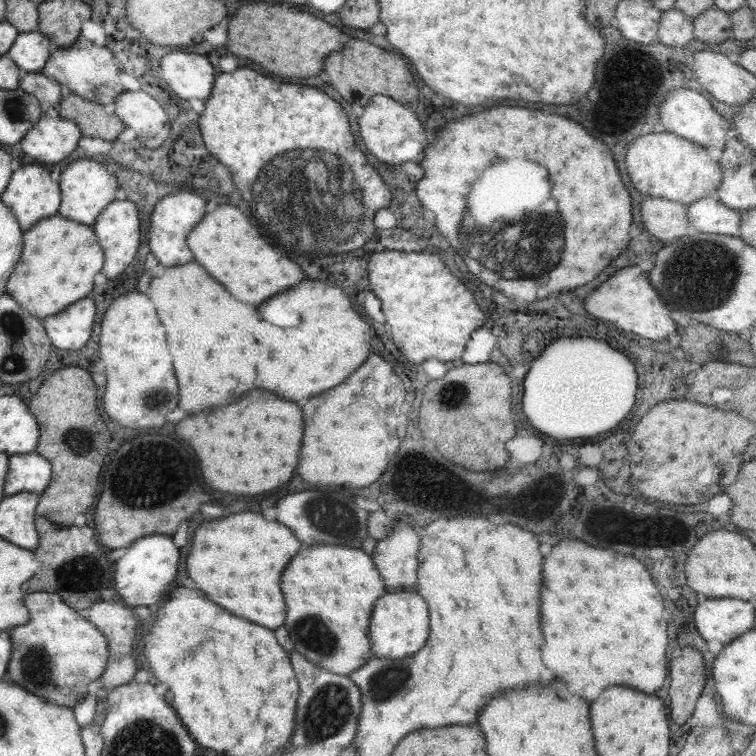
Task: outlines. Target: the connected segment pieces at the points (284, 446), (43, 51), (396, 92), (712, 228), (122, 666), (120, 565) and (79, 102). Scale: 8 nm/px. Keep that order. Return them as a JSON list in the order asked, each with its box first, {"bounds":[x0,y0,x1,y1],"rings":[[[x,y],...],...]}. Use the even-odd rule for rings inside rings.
[{"bounds":[175,390,303,494],"rings":[[[249,390],[237,404],[207,416],[197,414],[181,420],[175,426],[175,434],[195,450],[207,486],[229,494],[263,494],[289,482],[293,476],[303,422],[299,406],[267,390]]]},{"bounds":[6,32,52,72],"rings":[[[21,32],[13,39],[12,47],[6,52],[22,72],[40,72],[52,45],[49,38],[37,32]]]},{"bounds":[323,38,417,106],"rings":[[[351,38],[347,44],[343,45],[341,51],[333,52],[331,58],[327,58],[323,66],[325,66],[325,74],[329,76],[329,84],[347,102],[357,102],[359,106],[365,106],[368,104],[367,100],[371,99],[373,95],[380,94],[405,106],[417,98],[417,90],[413,86],[409,68],[405,74],[405,62],[399,56],[389,54],[389,51],[365,40]],[[329,60],[331,60],[331,64],[329,64]]]},{"bounds":[687,196,740,236],"rings":[[[714,196],[687,205],[689,228],[713,235],[739,236],[740,212],[727,208]]]},{"bounds":[87,604,138,691],"rings":[[[93,604],[89,608],[89,614],[87,614],[87,620],[101,632],[101,635],[105,637],[107,643],[107,664],[105,664],[105,670],[101,672],[101,676],[97,678],[101,682],[101,686],[110,691],[117,686],[132,682],[133,674],[135,674],[138,664],[136,661],[135,653],[133,648],[133,630],[135,630],[135,618],[133,614],[123,608],[121,604]]]},{"bounds":[115,536,179,606],"rings":[[[145,536],[131,544],[131,548],[115,562],[115,592],[125,604],[149,606],[159,602],[177,574],[179,550],[166,536]]]},{"bounds":[58,92,124,142],"rings":[[[64,92],[58,103],[58,118],[74,122],[83,136],[113,142],[124,128],[123,122],[117,116],[107,114],[101,105],[81,96]]]}]

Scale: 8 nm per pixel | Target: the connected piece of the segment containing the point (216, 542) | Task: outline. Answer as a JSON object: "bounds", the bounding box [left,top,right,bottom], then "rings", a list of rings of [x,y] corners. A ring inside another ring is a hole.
{"bounds":[187,512,301,631],"rings":[[[239,512],[223,520],[205,522],[193,532],[193,544],[187,556],[187,576],[193,584],[205,592],[205,596],[221,608],[233,612],[233,616],[245,616],[249,622],[261,624],[263,628],[275,631],[285,620],[285,604],[279,590],[279,576],[285,564],[301,548],[301,542],[293,536],[287,526],[267,522],[259,514]],[[215,554],[239,554],[239,556],[215,556]],[[241,564],[251,564],[251,570],[237,570]],[[229,592],[229,600],[227,600]]]}

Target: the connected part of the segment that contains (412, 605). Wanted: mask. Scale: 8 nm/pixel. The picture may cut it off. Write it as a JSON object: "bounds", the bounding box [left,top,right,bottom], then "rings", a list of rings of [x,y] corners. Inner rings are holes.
{"bounds":[367,592,430,660],"rings":[[[397,592],[379,596],[373,602],[371,616],[367,622],[371,656],[399,660],[417,652],[424,646],[430,632],[427,612],[427,603],[418,593]]]}

